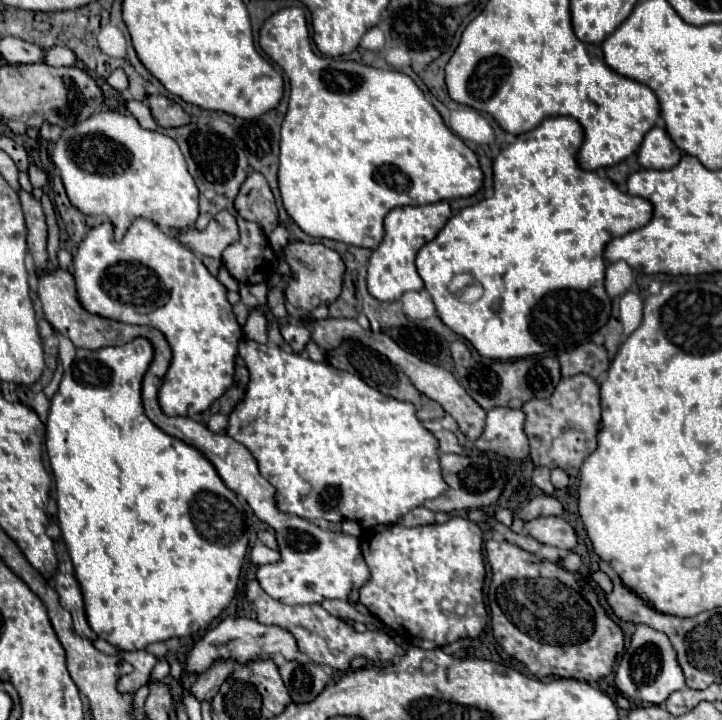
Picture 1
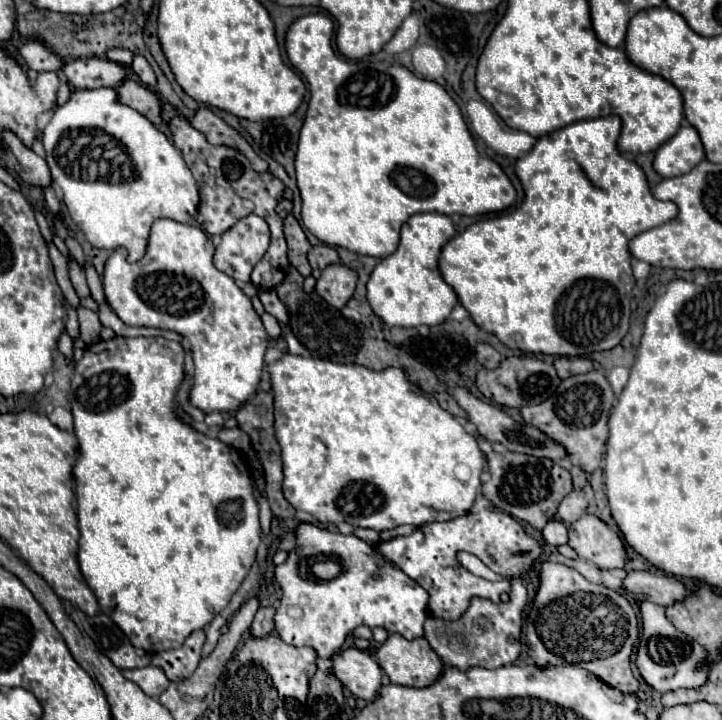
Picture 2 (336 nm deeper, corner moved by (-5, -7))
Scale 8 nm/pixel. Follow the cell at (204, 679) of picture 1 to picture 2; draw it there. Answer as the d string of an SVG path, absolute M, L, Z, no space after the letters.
M260 607L258 609L252 629L250 629L254 637L264 637L270 631L274 631L274 611L276 611L274 607Z

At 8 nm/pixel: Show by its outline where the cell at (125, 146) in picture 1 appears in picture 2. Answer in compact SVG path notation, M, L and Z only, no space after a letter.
M98 87L74 91L72 97L54 111L50 123L44 127L42 137L52 179L64 193L64 203L70 211L72 221L80 227L80 231L94 247L126 247L128 261L136 263L146 253L148 233L156 219L168 217L174 221L192 221L196 217L200 201L198 187L180 151L146 117L122 105L116 89Z

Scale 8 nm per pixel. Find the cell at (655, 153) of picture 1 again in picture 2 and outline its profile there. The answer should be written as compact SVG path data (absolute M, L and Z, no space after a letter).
M680 127L678 133L668 139L654 159L654 169L662 177L678 177L690 173L704 159L704 147L694 127Z

